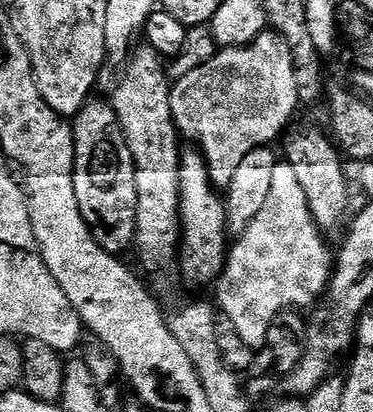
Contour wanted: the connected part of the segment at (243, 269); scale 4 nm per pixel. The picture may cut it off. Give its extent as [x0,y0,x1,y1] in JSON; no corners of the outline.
[216,161,332,349]

